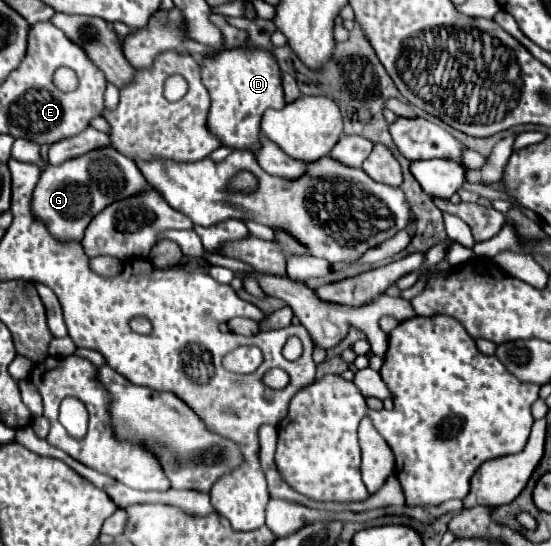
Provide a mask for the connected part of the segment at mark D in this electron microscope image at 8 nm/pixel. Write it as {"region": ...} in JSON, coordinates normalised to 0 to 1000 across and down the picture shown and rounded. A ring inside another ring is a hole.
{"region":[[[414,90],[388,101],[388,108],[367,108],[367,152],[381,170],[377,236],[399,255],[403,266],[421,277],[454,277],[468,284],[472,262],[472,218],[483,200],[512,200],[519,192],[508,126],[497,101],[483,90]]]}

